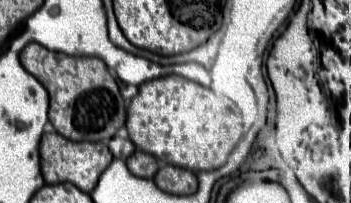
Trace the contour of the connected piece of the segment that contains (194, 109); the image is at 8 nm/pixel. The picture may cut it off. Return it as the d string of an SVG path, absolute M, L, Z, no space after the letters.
M176 74L140 84L138 94L132 98L132 102L128 106L126 128L128 128L130 140L136 144L136 148L156 156L158 160L164 160L168 164L174 164L174 166L180 166L180 168L186 168L192 172L220 168L242 136L240 128L236 126L234 112L230 110L230 106L222 104L210 88L204 88L198 82L186 80Z

